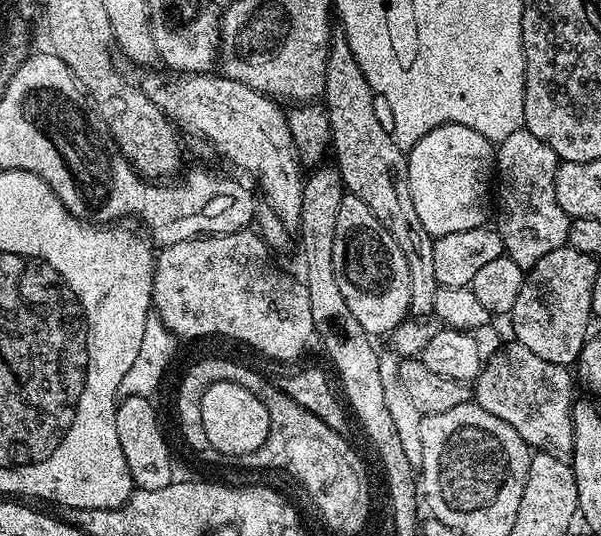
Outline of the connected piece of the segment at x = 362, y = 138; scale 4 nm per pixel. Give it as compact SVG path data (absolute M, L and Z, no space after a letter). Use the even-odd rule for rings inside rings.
M339 32L332 33L331 44L327 48L322 101L331 124L333 162L343 177L346 193L357 196L366 204L369 212L373 212L373 216L377 216L379 223L387 229L389 236L397 240L397 248L401 248L401 253L405 255L405 264L409 264L407 300L410 317L432 317L440 287L437 276L433 276L435 239L425 232L413 205L404 147L395 143L394 133L385 122L383 127L379 110L375 107L377 95L369 80L365 80L365 72L361 72L361 64L357 64L353 48L349 48L349 40Z

